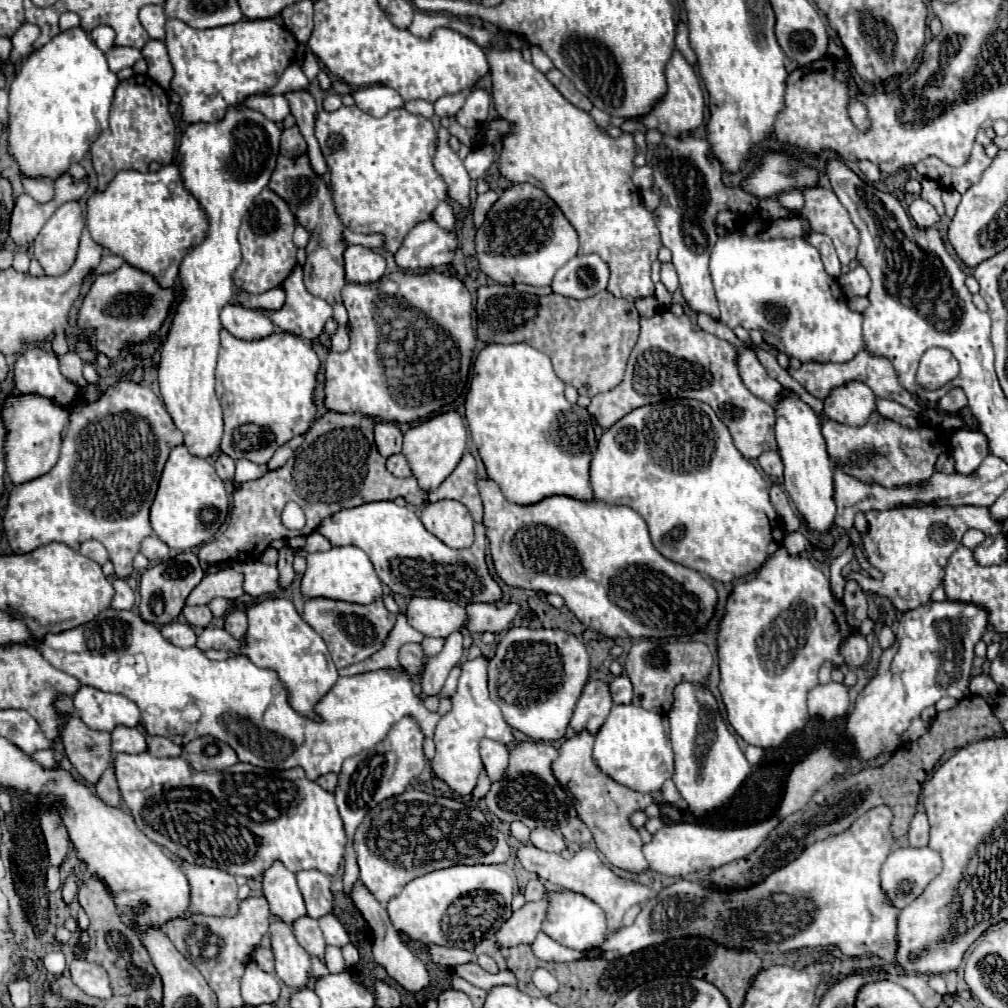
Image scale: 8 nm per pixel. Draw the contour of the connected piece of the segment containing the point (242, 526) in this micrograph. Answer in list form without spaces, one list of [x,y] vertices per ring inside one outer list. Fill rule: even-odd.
[[[328,411],[326,415],[318,417],[312,423],[312,427],[306,433],[304,443],[296,449],[296,459],[290,459],[284,467],[280,467],[276,471],[268,471],[264,477],[260,477],[256,481],[234,483],[234,501],[232,501],[234,509],[232,509],[232,515],[230,515],[228,529],[222,533],[222,537],[214,539],[214,543],[202,545],[202,549],[198,553],[202,565],[208,567],[212,563],[222,563],[222,561],[232,561],[232,559],[236,559],[236,561],[256,561],[256,559],[260,559],[260,555],[266,551],[266,547],[274,539],[310,535],[312,531],[318,529],[322,519],[326,519],[332,513],[338,513],[340,509],[346,509],[346,507],[358,507],[358,505],[372,503],[372,501],[392,501],[396,497],[404,497],[406,503],[416,505],[416,507],[426,505],[426,493],[418,487],[414,477],[398,479],[392,473],[388,473],[386,459],[378,453],[378,449],[374,445],[372,429],[374,429],[374,419],[372,417],[358,415],[358,413]],[[288,501],[296,501],[306,511],[306,527],[300,529],[300,531],[288,531],[280,521],[280,513],[282,513],[282,509]]]

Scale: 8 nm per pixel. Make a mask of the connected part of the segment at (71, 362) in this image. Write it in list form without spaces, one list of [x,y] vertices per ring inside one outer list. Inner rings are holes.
[[[66,353],[60,357],[60,367],[62,367],[62,373],[76,385],[80,385],[82,393],[86,393],[86,379],[82,377],[82,367],[84,367],[84,361],[76,355],[76,353]]]

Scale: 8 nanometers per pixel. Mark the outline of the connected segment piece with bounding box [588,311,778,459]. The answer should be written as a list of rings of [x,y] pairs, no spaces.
[[[670,311],[656,313],[650,319],[642,317],[640,325],[642,331],[630,355],[624,381],[612,391],[592,397],[588,405],[588,413],[602,429],[610,429],[616,421],[638,407],[688,397],[708,403],[718,413],[744,457],[758,459],[764,451],[778,449],[774,435],[776,411],[752,395],[742,383],[736,365],[740,347],[702,331],[686,315],[676,317]]]

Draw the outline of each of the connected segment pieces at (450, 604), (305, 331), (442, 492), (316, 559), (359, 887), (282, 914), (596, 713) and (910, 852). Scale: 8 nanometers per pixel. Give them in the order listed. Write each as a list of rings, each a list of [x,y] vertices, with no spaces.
[[[412,597],[406,607],[406,619],[424,637],[448,637],[466,625],[466,611],[454,601]]]
[[[296,265],[296,269],[282,285],[286,289],[286,305],[280,311],[262,313],[270,317],[282,331],[300,335],[310,341],[316,339],[324,331],[326,321],[332,319],[332,305],[306,291],[300,265]]]
[[[470,453],[462,457],[458,467],[438,489],[428,491],[430,503],[436,503],[440,499],[456,499],[464,503],[470,509],[474,521],[482,523],[482,499],[476,485],[476,461]]]
[[[332,547],[330,551],[306,553],[303,548],[294,552],[294,555],[306,557],[308,569],[302,577],[302,595],[304,597],[328,597],[338,601],[350,601],[360,605],[370,605],[376,597],[382,597],[382,581],[378,579],[374,565],[370,563],[368,555],[354,547]]]
[[[358,881],[354,885],[354,891],[352,891],[352,901],[356,905],[356,909],[360,911],[360,915],[364,917],[364,921],[368,923],[370,931],[372,931],[372,957],[378,965],[382,965],[388,975],[398,981],[406,991],[420,991],[424,989],[428,983],[430,983],[430,975],[424,967],[424,963],[408,949],[408,945],[404,943],[404,939],[400,937],[400,933],[394,929],[394,925],[390,923],[388,919],[388,913],[384,911],[384,907],[380,905],[380,901],[374,899],[374,895],[362,885],[362,881]]]
[[[274,861],[264,871],[264,897],[268,899],[270,913],[286,923],[294,923],[306,915],[302,893],[296,885],[296,875],[288,871],[280,861]]]
[[[592,679],[584,685],[582,695],[576,703],[574,715],[570,719],[570,727],[576,733],[588,731],[592,735],[598,733],[598,729],[602,727],[602,723],[606,721],[610,709],[612,709],[612,697],[610,697],[610,689],[608,683]]]
[[[930,847],[894,849],[882,865],[882,889],[902,909],[926,889],[940,869],[940,853]]]

